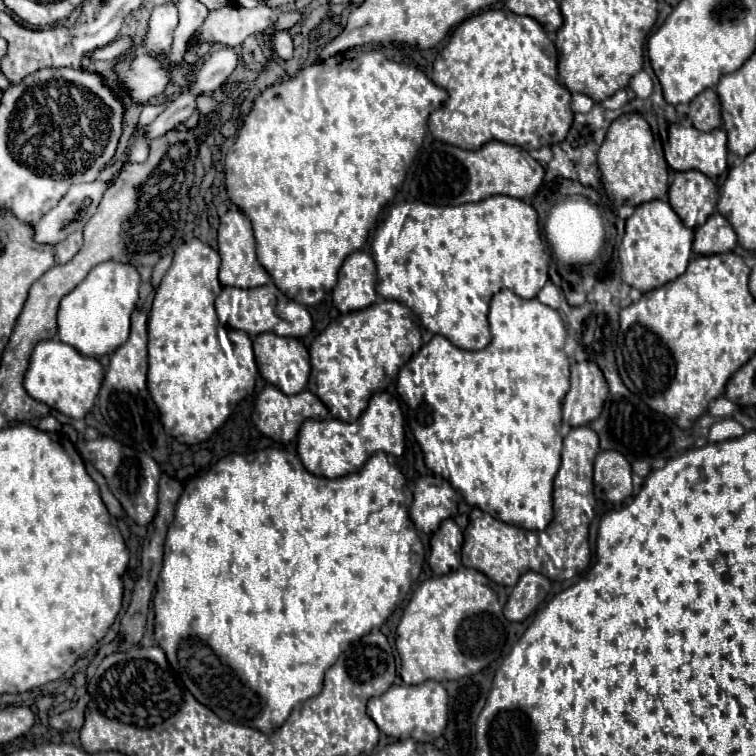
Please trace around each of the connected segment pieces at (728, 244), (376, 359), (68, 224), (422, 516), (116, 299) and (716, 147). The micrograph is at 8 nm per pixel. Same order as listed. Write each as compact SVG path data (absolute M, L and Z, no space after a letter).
M714 212L704 226L696 228L696 238L692 244L694 254L722 254L730 252L736 246L736 232L730 222Z
M380 300L370 308L340 316L316 336L310 346L312 374L308 388L326 404L334 418L354 422L368 406L370 396L384 390L420 346L420 322L412 310L396 300Z
M98 180L72 186L68 194L58 202L58 206L42 216L38 224L34 224L34 242L56 246L72 232L82 230L96 212L106 188L108 184Z
M424 476L416 480L414 502L410 506L410 518L414 526L424 534L434 534L442 520L452 518L456 512L450 488L438 476Z
M102 262L94 266L88 276L60 300L58 308L58 336L82 356L98 358L112 354L126 342L130 334L130 314L138 302L140 276L134 266L118 262Z
M672 124L668 128L666 162L674 170L700 170L710 178L718 178L728 169L727 134L724 128L700 132L694 126L684 128Z

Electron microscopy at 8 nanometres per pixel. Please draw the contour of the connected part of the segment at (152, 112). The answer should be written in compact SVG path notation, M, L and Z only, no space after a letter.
M173 97L169 99L166 103L157 106L148 106L143 104L142 110L139 116L138 126L140 128L146 127L150 124L157 116L160 114L172 101Z

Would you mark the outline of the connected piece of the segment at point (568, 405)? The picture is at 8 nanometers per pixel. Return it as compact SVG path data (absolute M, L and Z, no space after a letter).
M594 362L570 366L570 390L564 398L564 424L584 426L596 420L608 396L608 384Z

